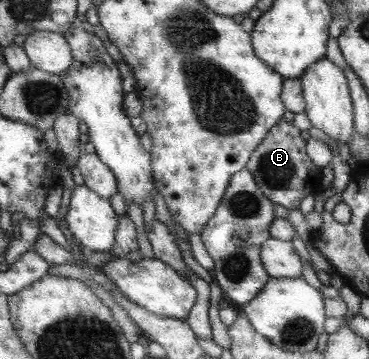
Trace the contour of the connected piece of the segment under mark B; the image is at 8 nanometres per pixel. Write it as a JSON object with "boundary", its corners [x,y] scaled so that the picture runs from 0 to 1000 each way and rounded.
{"boundary":[[[764,334],[729,365],[710,404],[683,426],[669,468],[686,482],[724,552],[780,588],[810,582],[816,563],[837,540],[859,543],[875,526],[873,468],[859,465],[835,432],[835,393],[816,379],[816,359],[789,337]]]}

